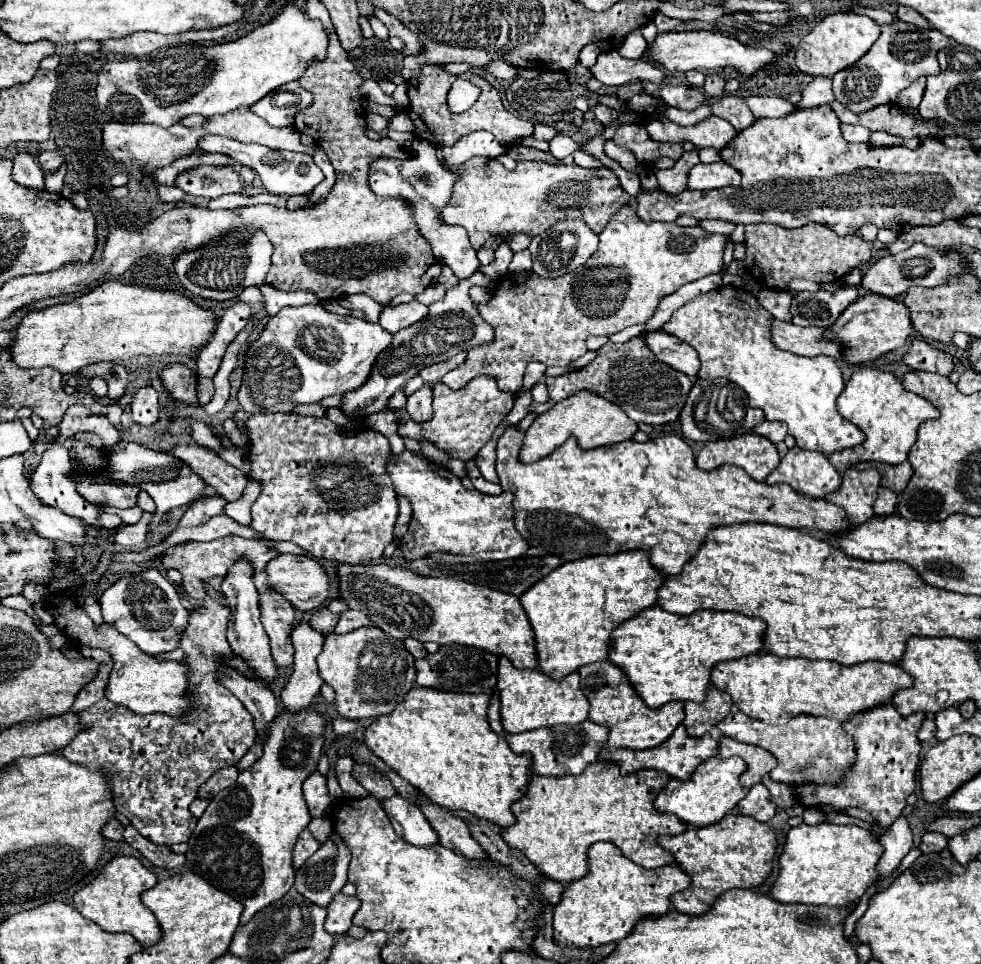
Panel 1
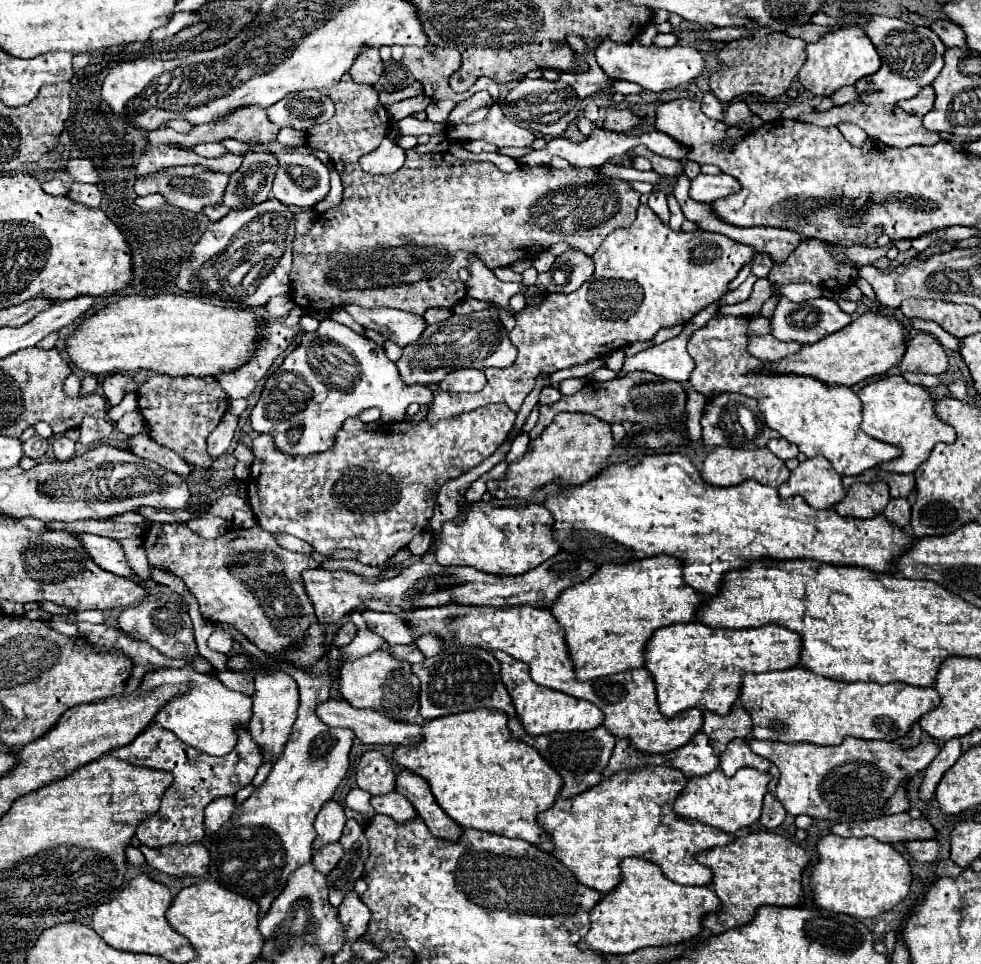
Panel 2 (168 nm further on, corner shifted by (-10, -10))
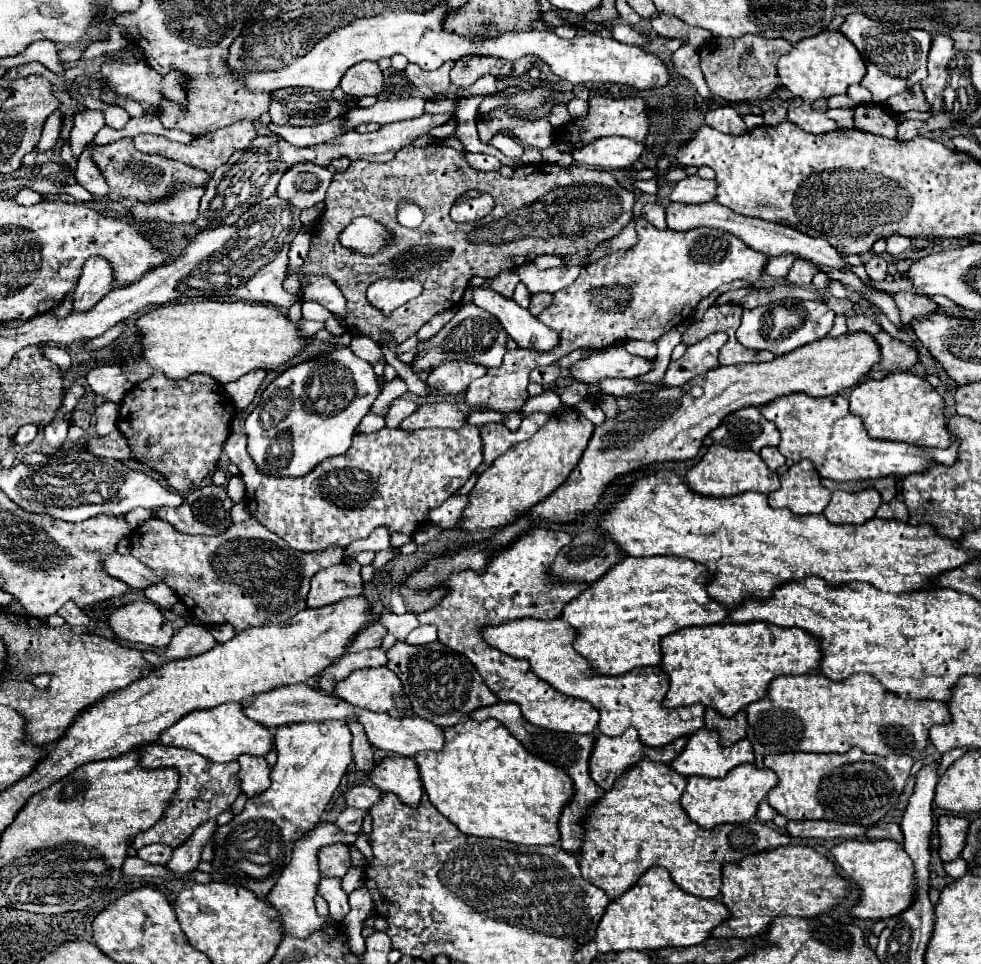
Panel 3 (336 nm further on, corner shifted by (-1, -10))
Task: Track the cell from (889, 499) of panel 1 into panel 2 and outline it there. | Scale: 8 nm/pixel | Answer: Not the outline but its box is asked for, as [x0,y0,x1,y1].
[884,499,910,527]

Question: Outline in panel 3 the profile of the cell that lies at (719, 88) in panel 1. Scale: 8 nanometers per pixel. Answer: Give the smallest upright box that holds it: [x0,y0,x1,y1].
[701,35,793,101]

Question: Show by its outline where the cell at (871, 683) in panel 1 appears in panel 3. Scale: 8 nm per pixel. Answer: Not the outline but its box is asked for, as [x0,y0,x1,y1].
[747,673,949,761]

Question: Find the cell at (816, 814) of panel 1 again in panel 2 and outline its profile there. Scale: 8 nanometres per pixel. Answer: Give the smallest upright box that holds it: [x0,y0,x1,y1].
[832,813,936,843]

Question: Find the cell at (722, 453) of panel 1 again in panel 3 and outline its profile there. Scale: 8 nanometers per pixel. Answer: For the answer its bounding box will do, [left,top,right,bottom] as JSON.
[687,443,779,497]

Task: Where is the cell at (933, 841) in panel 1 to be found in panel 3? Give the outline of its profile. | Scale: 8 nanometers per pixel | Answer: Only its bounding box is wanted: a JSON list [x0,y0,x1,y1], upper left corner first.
[867,823,903,845]

